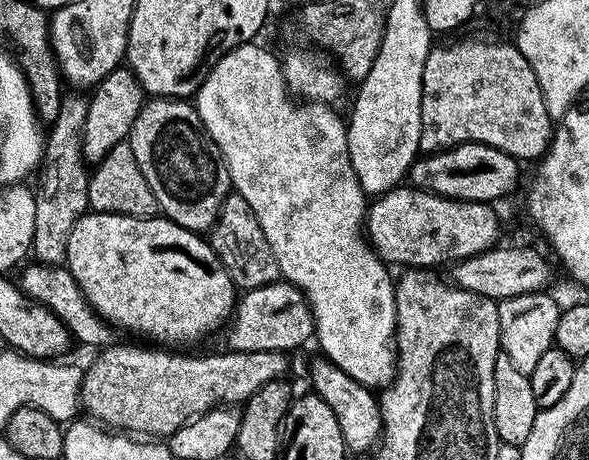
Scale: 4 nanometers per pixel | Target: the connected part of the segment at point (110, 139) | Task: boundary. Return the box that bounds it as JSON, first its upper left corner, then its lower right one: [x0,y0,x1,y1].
[82,67,145,167]

